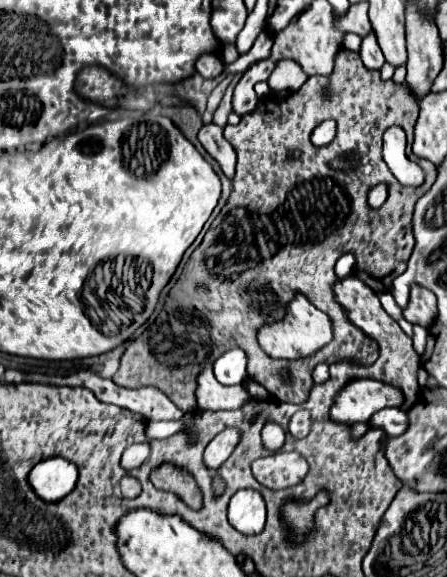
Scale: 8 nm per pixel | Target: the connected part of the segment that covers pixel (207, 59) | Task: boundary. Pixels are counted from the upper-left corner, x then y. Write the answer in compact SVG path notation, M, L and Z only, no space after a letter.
M209 54L209 56L201 56L199 62L197 62L197 72L203 76L203 78L215 78L221 74L221 62L215 54Z

